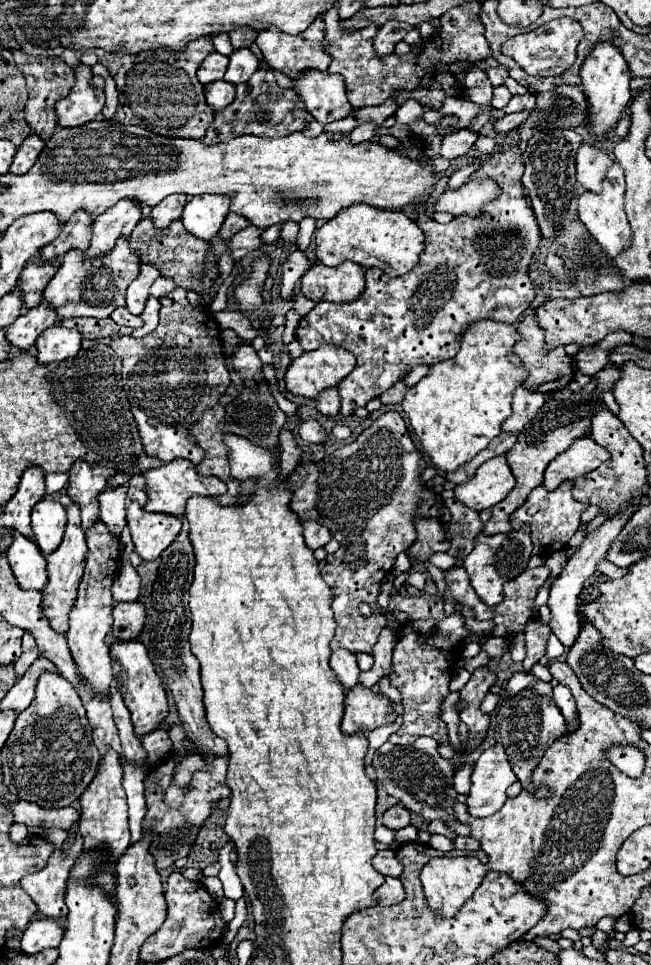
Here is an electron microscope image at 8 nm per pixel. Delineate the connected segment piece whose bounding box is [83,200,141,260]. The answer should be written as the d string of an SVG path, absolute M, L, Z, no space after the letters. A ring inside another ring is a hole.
M121 200L109 210L105 210L105 214L93 220L91 242L89 242L87 252L83 254L85 260L109 254L109 250L113 250L119 238L131 236L139 220L141 220L141 206L137 206L137 202Z

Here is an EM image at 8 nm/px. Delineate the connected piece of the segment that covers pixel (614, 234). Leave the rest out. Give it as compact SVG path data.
M613 164L609 168L609 172L607 172L607 178L603 182L601 194L589 194L589 192L585 192L579 198L579 216L581 216L581 222L585 224L585 228L589 230L589 234L599 242L601 250L609 258L617 258L623 250L627 250L631 246L631 228L629 228L627 218L625 218L623 196L625 196L623 170L621 170L621 166Z

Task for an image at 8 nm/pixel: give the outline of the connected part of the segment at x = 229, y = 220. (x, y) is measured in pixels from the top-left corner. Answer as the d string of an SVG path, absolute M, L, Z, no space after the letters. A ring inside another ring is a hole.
M231 212L231 214L225 218L225 222L223 222L221 230L219 230L219 236L221 236L223 240L231 240L233 234L241 232L241 230L247 228L247 226L249 226L249 220L247 220L247 218L243 218L243 216Z

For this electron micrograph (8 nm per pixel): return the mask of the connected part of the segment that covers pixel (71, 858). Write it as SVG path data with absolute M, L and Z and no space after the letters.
M47 830L45 832L45 840L49 844L53 844L53 854L49 856L49 862L43 870L35 872L35 874L29 874L21 880L21 888L33 898L33 902L37 904L39 912L47 918L65 918L67 916L67 906L65 906L65 892L67 892L67 880L69 880L69 872L75 864L75 860L79 858L81 854L81 848L83 848L83 842L79 836L75 836L75 842L71 844L71 848L67 852L63 852L63 844L67 840L69 832L67 830Z

